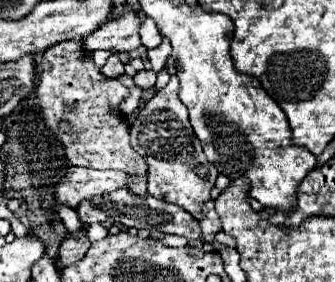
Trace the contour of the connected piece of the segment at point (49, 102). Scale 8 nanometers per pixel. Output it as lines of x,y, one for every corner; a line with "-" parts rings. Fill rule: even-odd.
61,41
43,53
37,99
45,125
51,129
53,136
65,145
67,161
77,167
123,171
131,175
129,189
137,195
143,195
147,193
147,163
129,143
127,121
111,113
111,109
117,109
127,95
129,89
121,85
121,81
105,79
99,73
99,67
93,63
93,59
85,57
81,43
-
69,103
73,103
73,107
67,107
-
61,121
67,121
71,125
71,129
63,131
63,134
56,131
59,130

